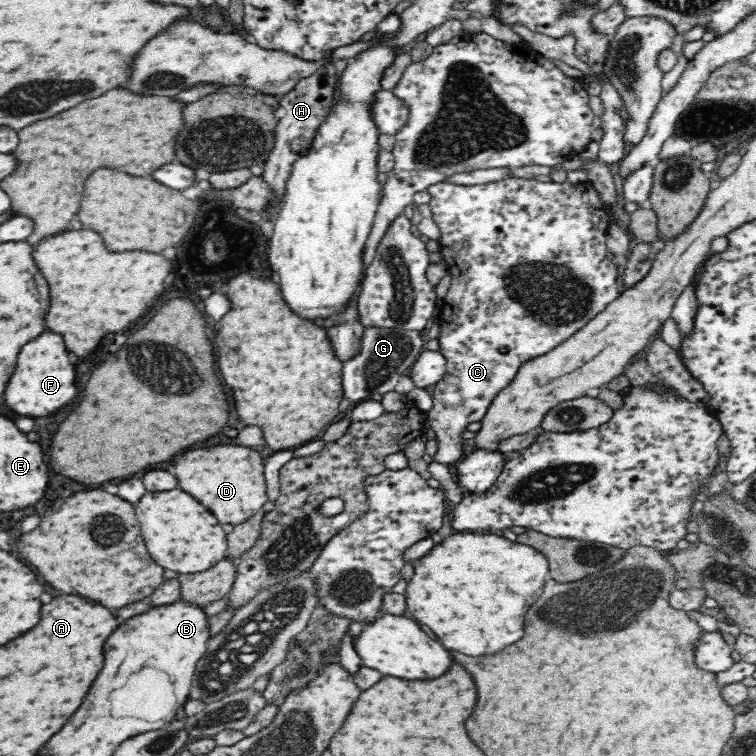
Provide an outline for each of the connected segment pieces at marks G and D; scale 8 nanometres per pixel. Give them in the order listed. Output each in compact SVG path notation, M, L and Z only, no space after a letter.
M434 324L430 330L424 332L405 330L398 328L386 328L385 326L366 326L362 330L360 348L354 356L348 358L342 364L342 388L344 398L350 402L358 403L376 396L392 392L402 374L409 373L416 362L417 356L426 348L424 342L432 340L439 335L439 325Z
M212 446L208 450L190 450L182 454L174 462L174 476L178 478L178 484L184 492L192 494L198 502L202 502L221 524L240 524L252 518L256 512L263 509L269 501L266 495L266 481L264 481L264 464L262 456L250 448L244 446Z

